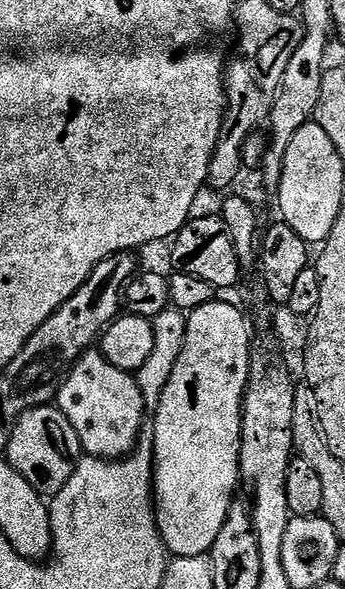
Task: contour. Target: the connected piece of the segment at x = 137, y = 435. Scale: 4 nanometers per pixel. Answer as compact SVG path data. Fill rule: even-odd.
M98 349L87 351L70 368L62 380L56 406L64 413L64 417L68 417L68 421L72 421L72 429L76 429L76 437L80 437L82 450L91 459L122 459L129 455L143 438L142 422L148 419L146 393L140 389L137 378L124 369L116 369L116 365L104 358Z

